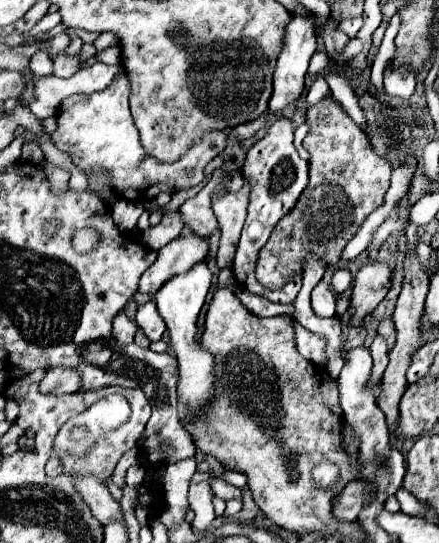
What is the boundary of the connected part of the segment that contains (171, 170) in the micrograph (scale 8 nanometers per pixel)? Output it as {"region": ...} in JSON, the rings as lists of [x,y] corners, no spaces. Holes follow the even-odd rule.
{"region":[[[123,70],[117,74],[113,84],[101,92],[69,96],[57,112],[59,126],[51,134],[53,144],[59,150],[73,154],[73,158],[77,158],[75,166],[85,176],[89,176],[93,172],[93,166],[105,166],[105,170],[109,172],[109,180],[113,182],[113,190],[117,190],[117,196],[123,196],[125,200],[133,200],[133,202],[141,202],[143,198],[153,200],[161,192],[171,190],[171,194],[175,194],[179,190],[187,190],[187,188],[201,184],[205,178],[203,176],[205,166],[217,154],[221,154],[225,150],[227,134],[224,131],[213,131],[209,133],[210,137],[208,137],[207,133],[205,138],[187,150],[181,160],[177,160],[173,164],[157,162],[155,158],[147,156],[141,148],[139,132],[133,124],[131,112],[127,110],[127,98],[129,98],[129,80]],[[208,138],[212,143],[210,149],[208,148]],[[189,166],[197,166],[197,168],[193,168],[191,178],[185,176],[185,170]]]}

